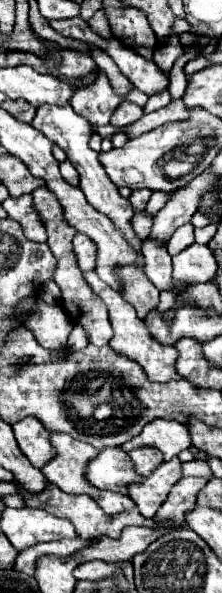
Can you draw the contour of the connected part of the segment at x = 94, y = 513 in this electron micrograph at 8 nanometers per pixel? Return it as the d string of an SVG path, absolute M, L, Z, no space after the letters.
M48 484L48 488L40 494L28 494L26 490L20 488L20 494L26 498L26 506L30 508L42 508L58 518L68 518L74 528L76 528L76 534L84 540L94 540L94 538L100 538L100 536L110 536L110 538L120 538L122 530L128 528L128 526L146 526L146 528L156 528L156 522L154 520L146 520L138 508L132 508L132 510L126 510L126 512L120 512L120 514L114 514L114 516L108 516L104 514L104 510L94 502L90 500L88 496L70 496L66 492L62 492L60 488Z

